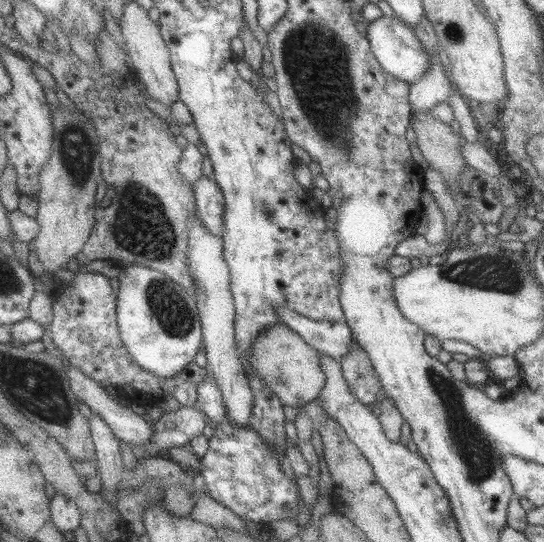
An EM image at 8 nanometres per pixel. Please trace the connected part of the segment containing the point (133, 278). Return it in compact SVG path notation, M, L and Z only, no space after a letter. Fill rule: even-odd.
M141 264L121 267L118 278L117 323L128 354L154 376L178 375L195 362L203 343L195 295L163 272Z

